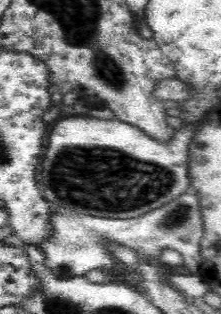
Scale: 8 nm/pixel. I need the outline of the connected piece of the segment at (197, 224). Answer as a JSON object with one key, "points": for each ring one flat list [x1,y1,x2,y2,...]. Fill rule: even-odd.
{"points":[[192,190,184,193,182,196,175,198,169,204,165,204,156,210,142,213,139,216,128,219,109,218,102,216,91,216,79,213,64,212,62,210,54,211,51,214,53,224,52,236,48,237,46,244,39,246,39,249,44,252,46,259,42,263,47,265,57,277,69,278,72,276,83,276,90,270,113,268,113,255,106,248,107,242,117,242,123,247,127,247,137,252,140,258,154,258,158,262,161,250,164,248,173,248,178,250,183,257,184,264,189,268,191,273,200,273,202,271,202,256,201,256,201,239,204,236,204,221,201,217,199,208,199,198]]}

